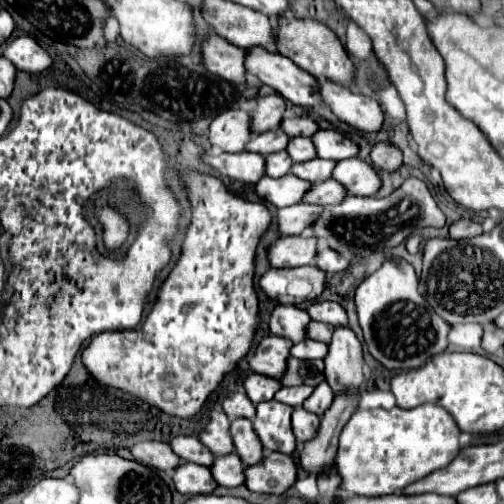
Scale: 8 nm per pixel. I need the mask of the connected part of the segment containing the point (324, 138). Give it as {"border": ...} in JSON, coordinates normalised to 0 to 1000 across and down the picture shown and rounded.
{"border":[[[631,258],[627,266],[615,270],[627,310],[631,313],[651,313],[651,317],[683,317],[683,313],[702,313],[710,306],[710,290],[683,274],[667,258]]]}

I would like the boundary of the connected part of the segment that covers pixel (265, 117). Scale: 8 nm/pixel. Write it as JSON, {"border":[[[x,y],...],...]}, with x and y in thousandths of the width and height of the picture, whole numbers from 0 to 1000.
{"border":[[[520,190],[508,194],[508,210],[496,218],[496,258],[500,266],[520,266],[528,258],[552,254],[567,218],[567,202],[560,190]]]}

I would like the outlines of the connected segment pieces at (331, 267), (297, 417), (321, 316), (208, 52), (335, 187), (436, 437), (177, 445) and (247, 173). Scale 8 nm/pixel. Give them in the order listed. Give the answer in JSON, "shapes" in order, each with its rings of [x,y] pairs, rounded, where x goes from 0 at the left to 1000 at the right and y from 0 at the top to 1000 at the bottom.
{"shapes":[[[[643,492],[627,504],[623,528],[635,532],[639,540],[647,540],[647,544],[663,544],[663,540],[679,540],[687,528],[692,528],[700,510],[700,504],[692,504],[688,510],[655,496],[655,492]]],[[[587,810],[579,821],[579,849],[587,861],[591,881],[603,881],[607,873],[615,873],[627,861],[627,841],[635,841],[635,829],[619,817],[611,817],[607,810]]],[[[623,599],[607,615],[619,635],[647,639],[659,647],[690,647],[687,615],[671,599]]],[[[421,67],[401,87],[401,115],[405,115],[405,131],[421,147],[472,171],[488,167],[488,135],[484,135],[488,99],[484,95],[472,95],[452,79]]],[[[651,353],[635,365],[619,365],[619,373],[603,385],[599,401],[647,409],[647,405],[671,405],[683,389],[687,389],[687,377],[667,357]]],[[[837,802],[821,813],[798,810],[710,810],[675,857],[667,901],[667,937],[679,948],[675,968],[710,984],[762,984],[802,976],[802,964],[885,929],[913,897],[913,853],[901,829],[865,802]]],[[[345,865],[337,873],[337,885],[341,885],[345,901],[369,917],[417,925],[425,913],[421,897],[413,897],[413,889],[405,889],[389,865]]],[[[476,302],[476,306],[401,306],[397,317],[425,333],[433,345],[452,349],[460,357],[508,365],[524,349],[524,310],[504,302]]]]}

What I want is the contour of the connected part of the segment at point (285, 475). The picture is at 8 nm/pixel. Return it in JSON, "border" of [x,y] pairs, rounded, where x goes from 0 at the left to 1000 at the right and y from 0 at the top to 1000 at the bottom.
{"border":[[[536,897],[520,909],[516,921],[488,925],[488,968],[500,976],[528,976],[528,980],[560,980],[567,976],[587,952],[587,921],[575,905],[560,897]]]}

